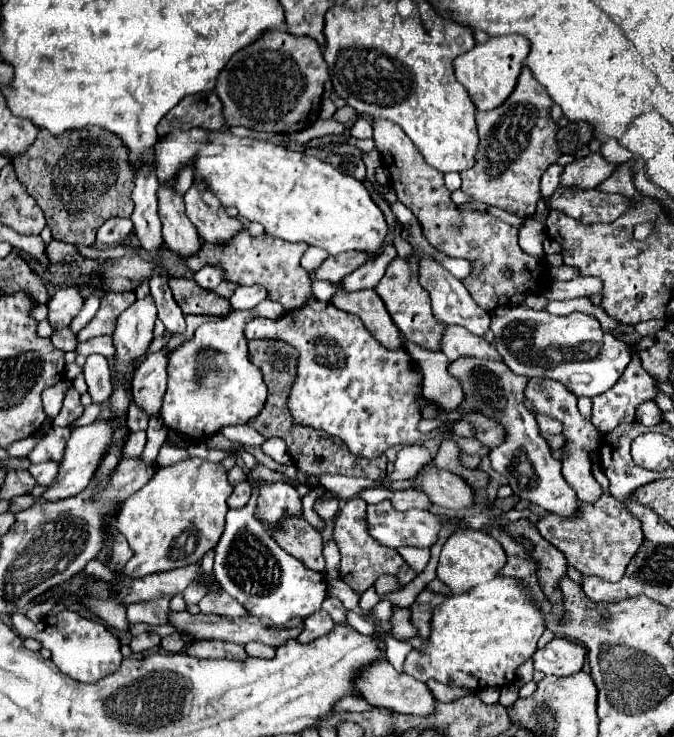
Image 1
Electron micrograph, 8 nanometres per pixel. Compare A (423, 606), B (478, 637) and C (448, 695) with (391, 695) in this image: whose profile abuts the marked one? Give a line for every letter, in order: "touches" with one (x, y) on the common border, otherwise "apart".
A: apart
B: touches (414, 677)
C: touches (431, 692)

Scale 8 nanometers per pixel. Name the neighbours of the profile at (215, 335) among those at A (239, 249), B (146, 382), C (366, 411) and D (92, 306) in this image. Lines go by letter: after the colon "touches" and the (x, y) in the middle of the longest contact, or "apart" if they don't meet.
A: touches (278, 302)
B: touches (167, 381)
C: touches (261, 317)
D: apart

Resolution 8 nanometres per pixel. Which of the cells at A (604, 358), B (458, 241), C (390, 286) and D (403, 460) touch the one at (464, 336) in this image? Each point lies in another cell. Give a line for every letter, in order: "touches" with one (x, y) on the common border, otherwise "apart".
A: touches (497, 351)
B: apart
C: touches (441, 338)
D: apart

